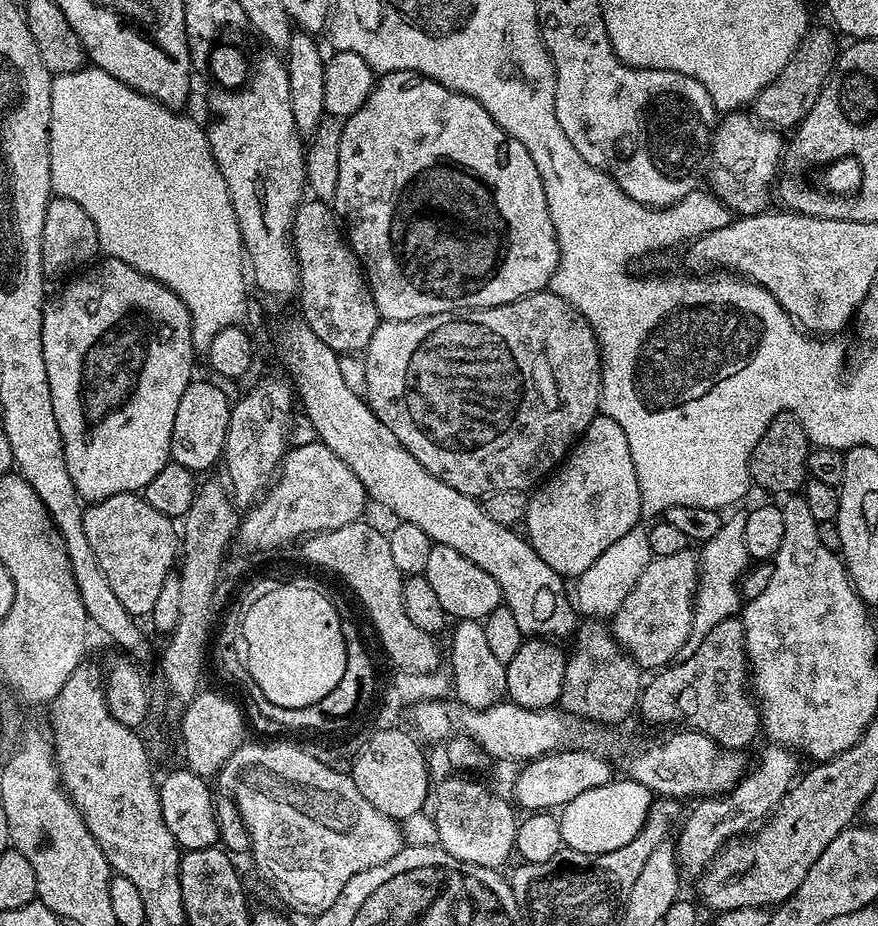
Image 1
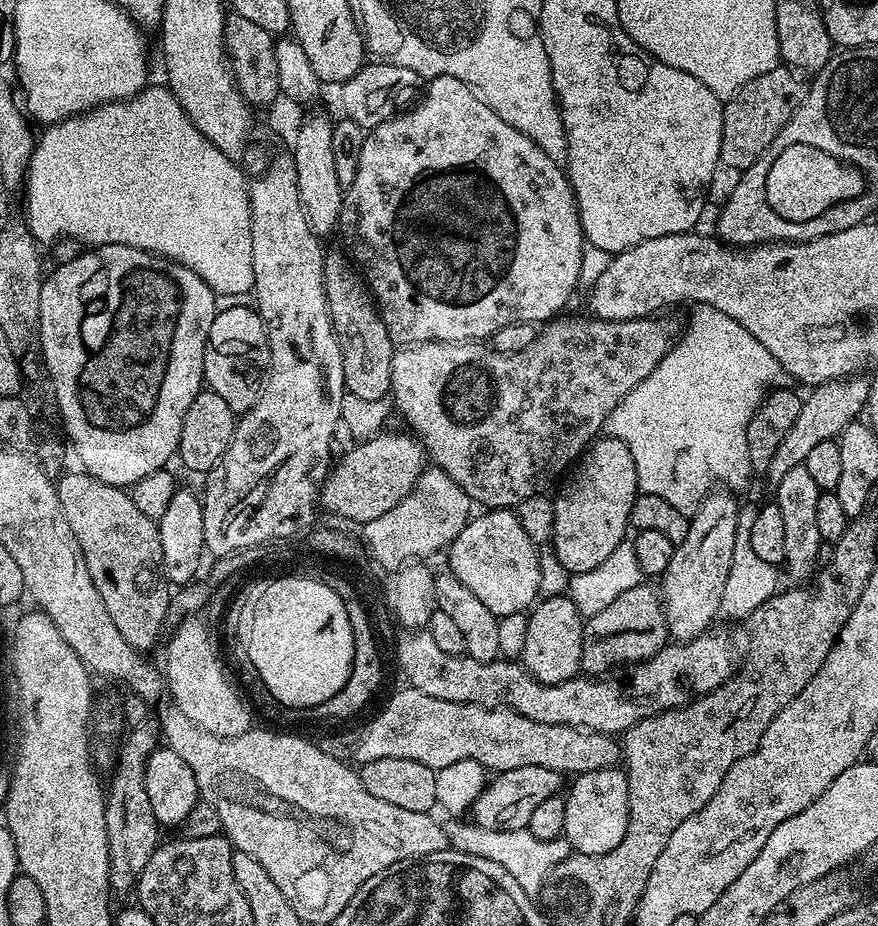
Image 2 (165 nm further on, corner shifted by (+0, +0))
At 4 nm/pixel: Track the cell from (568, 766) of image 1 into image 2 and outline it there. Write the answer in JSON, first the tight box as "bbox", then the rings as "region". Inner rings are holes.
{"bbox":[471,766,561,830],"region":[[[521,766],[493,775],[485,783],[482,794],[472,803],[471,819],[478,827],[486,830],[527,829],[530,814],[534,814],[534,806],[539,806],[541,802],[546,802],[546,798],[557,795],[561,791],[560,780],[561,773],[543,766]]]}

